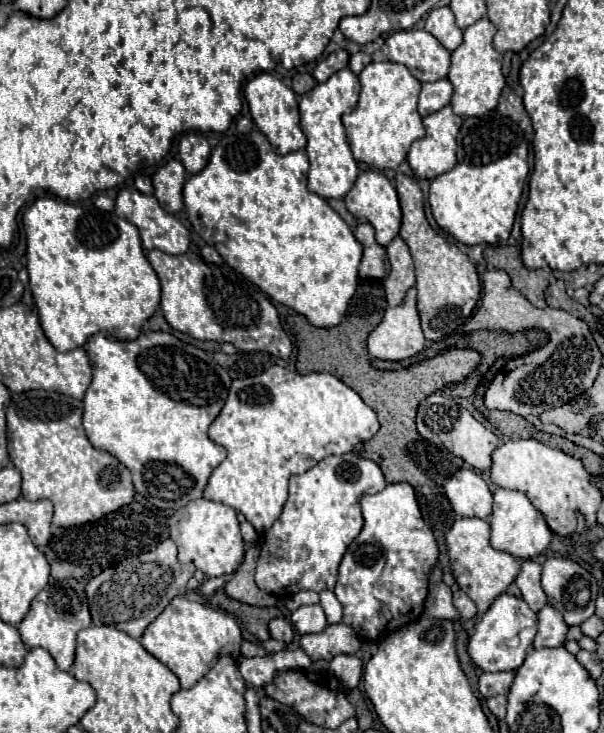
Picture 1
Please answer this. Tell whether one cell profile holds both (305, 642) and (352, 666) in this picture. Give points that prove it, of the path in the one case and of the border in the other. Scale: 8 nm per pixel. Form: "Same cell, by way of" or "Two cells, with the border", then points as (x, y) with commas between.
Two cells, with the border (327, 664), (334, 657), (336, 657), (336, 655), (358, 655)

